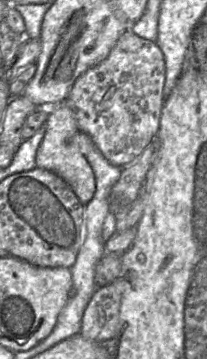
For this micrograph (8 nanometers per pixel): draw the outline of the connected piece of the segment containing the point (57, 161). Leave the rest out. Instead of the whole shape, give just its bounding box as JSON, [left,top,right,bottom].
[36,102,95,205]

